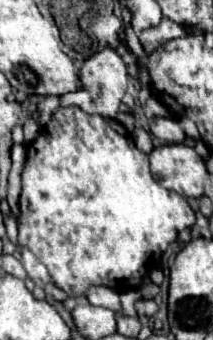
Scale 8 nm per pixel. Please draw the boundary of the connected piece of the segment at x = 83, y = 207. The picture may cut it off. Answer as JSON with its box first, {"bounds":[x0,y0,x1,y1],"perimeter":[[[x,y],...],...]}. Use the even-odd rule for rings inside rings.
{"bounds":[17,106,195,298],"perimeter":[[[65,106],[53,112],[39,138],[27,146],[19,206],[17,242],[45,268],[49,264],[49,274],[57,288],[75,298],[83,296],[91,286],[107,286],[119,294],[137,290],[147,258],[161,256],[177,240],[181,230],[195,224],[195,214],[187,200],[165,190],[153,178],[147,154],[135,146],[133,136],[117,120],[85,114],[77,106]]]}

